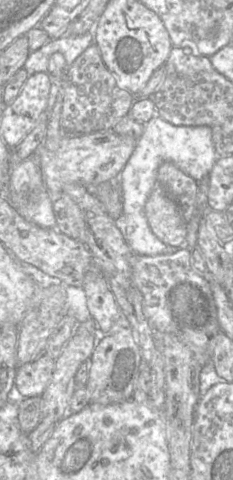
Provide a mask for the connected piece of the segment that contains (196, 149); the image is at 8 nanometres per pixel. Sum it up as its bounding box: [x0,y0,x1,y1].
[118,115,217,256]

